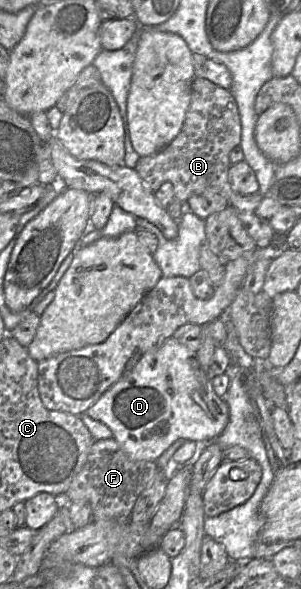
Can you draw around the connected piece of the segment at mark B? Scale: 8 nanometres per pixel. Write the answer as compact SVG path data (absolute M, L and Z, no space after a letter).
M195 78L191 85L191 101L181 131L160 152L141 157L134 170L151 192L163 183L173 185L175 199L182 204L203 192L218 192L235 208L245 230L257 247L265 248L276 240L274 229L258 215L257 209L263 196L259 193L240 195L231 188L228 171L231 167L229 154L241 141L241 121L238 107L230 90L225 90L205 78Z

